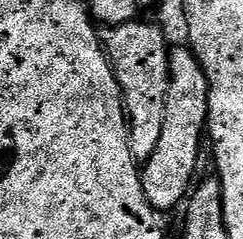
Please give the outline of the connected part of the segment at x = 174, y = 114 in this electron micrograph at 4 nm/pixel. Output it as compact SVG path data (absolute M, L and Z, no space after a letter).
M187 45L171 51L170 84L166 100L166 120L162 124L162 137L158 139L158 148L150 160L143 163L140 179L146 192L146 200L158 212L172 210L189 197L192 177L196 174L196 165L200 162L200 145L206 142L208 124L208 72L200 59Z

